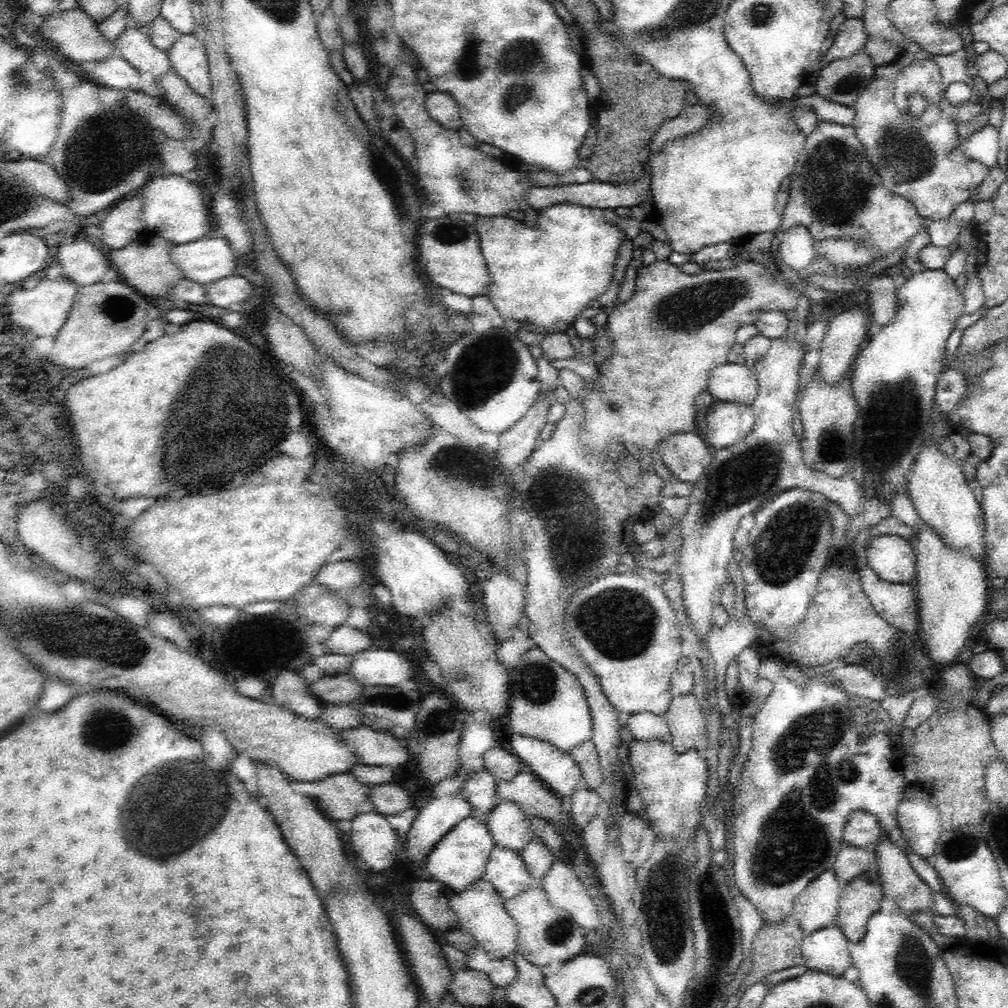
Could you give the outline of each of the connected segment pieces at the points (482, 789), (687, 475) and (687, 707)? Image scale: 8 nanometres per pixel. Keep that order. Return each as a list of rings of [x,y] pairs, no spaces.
[[[486,770],[470,774],[460,792],[472,804],[478,818],[486,818],[498,806],[498,780]]]
[[[676,432],[664,438],[656,458],[662,460],[672,476],[682,482],[696,484],[704,476],[702,462],[712,454],[712,448],[694,432]]]
[[[694,694],[674,698],[664,720],[670,728],[676,754],[686,754],[694,748],[698,752],[698,748],[702,746],[702,740],[706,740],[708,722]]]

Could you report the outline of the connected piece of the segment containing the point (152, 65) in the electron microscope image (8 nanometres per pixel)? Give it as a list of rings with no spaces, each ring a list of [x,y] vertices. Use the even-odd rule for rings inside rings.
[[[130,26],[116,38],[114,46],[120,58],[128,60],[140,72],[148,72],[152,78],[158,78],[172,70],[168,52],[162,52],[160,48],[154,46],[154,40],[150,36],[150,26],[144,28]]]

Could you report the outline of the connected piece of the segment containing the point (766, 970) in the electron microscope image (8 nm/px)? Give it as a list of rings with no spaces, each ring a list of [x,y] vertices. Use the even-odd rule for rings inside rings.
[[[786,920],[780,924],[762,924],[752,942],[752,972],[748,974],[740,990],[744,992],[748,986],[760,984],[772,972],[792,966],[804,966],[804,938],[806,934]]]

